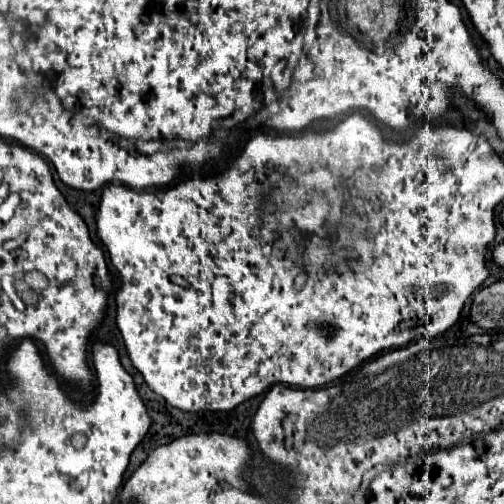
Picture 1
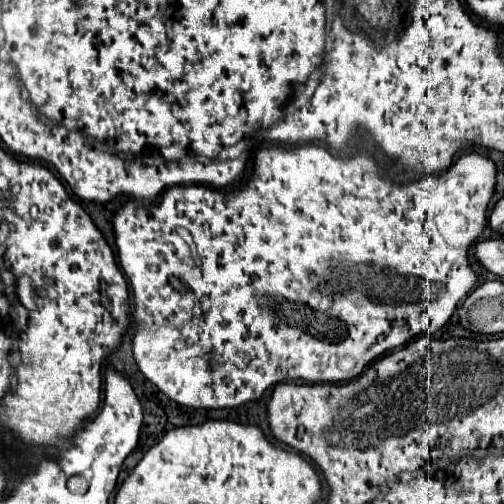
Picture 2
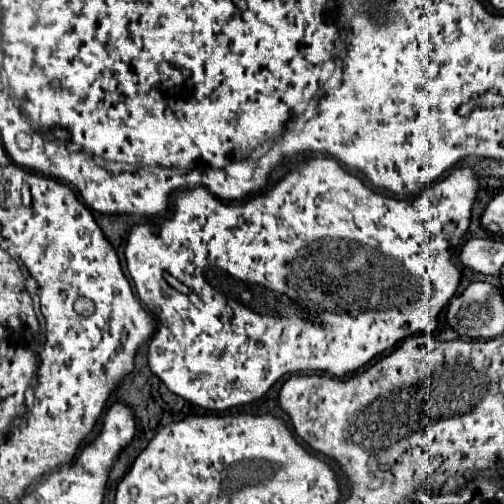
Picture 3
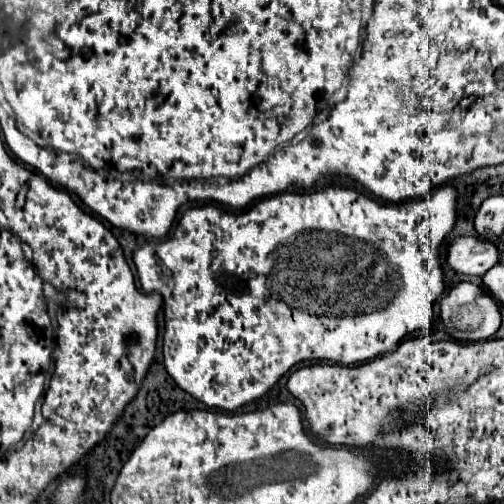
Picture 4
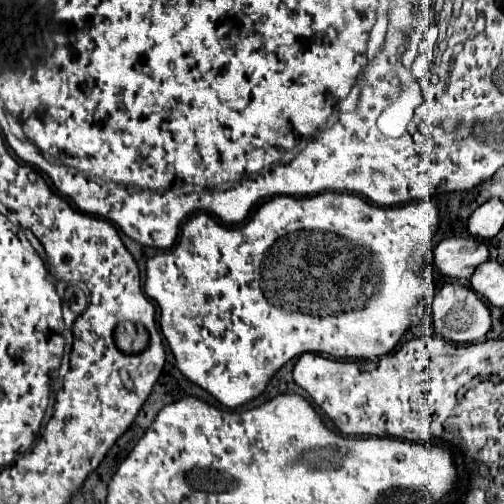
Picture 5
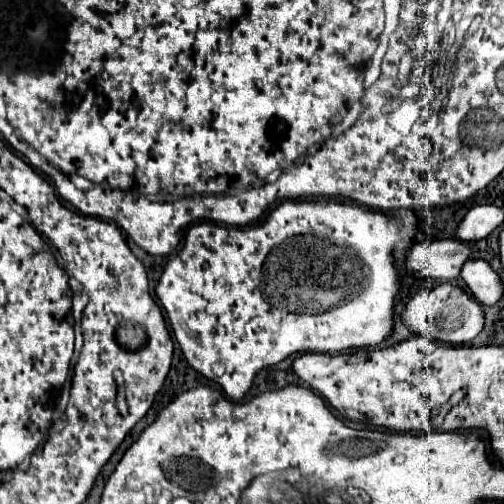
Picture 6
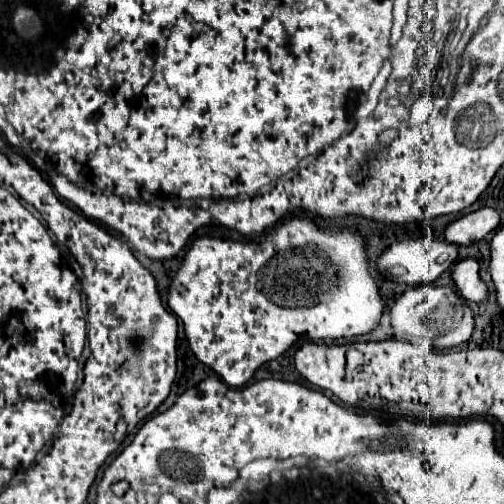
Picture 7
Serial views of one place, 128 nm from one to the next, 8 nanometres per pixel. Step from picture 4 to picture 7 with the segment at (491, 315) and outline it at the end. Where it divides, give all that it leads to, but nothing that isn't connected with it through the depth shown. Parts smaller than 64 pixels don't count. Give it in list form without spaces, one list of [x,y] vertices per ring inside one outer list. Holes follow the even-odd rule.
[[[434,284],[408,288],[390,308],[390,318],[396,340],[404,340],[410,344],[418,344],[420,340],[430,340],[432,346],[438,350],[464,344],[472,336],[474,328],[472,310],[458,296],[458,292],[450,286],[434,286]]]

